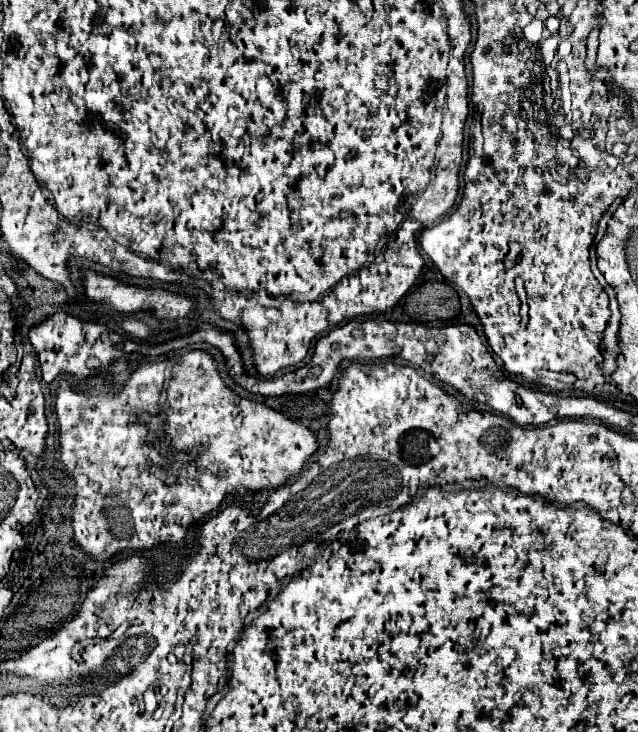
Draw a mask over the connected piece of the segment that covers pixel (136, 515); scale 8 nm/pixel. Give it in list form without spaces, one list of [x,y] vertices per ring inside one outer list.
[[[189,351],[183,355],[175,355],[171,359],[167,359],[169,367],[165,367],[165,361],[159,363],[145,363],[141,365],[137,371],[131,373],[129,381],[125,383],[123,391],[117,397],[105,395],[105,397],[97,397],[91,391],[75,391],[67,381],[61,381],[61,387],[57,391],[57,419],[61,425],[61,461],[65,465],[65,472],[75,483],[76,495],[73,504],[73,529],[75,529],[75,543],[79,549],[83,549],[85,553],[91,553],[95,559],[111,559],[117,557],[119,551],[131,551],[131,549],[153,549],[157,545],[177,545],[183,547],[183,539],[185,533],[189,529],[189,525],[201,517],[205,517],[207,513],[211,513],[213,509],[217,509],[223,501],[223,497],[229,493],[229,489],[239,489],[239,487],[247,487],[247,489],[259,489],[259,487],[277,487],[281,483],[285,483],[289,477],[295,477],[301,473],[305,461],[317,453],[319,445],[317,445],[317,437],[303,425],[287,419],[285,415],[237,397],[231,389],[227,389],[219,377],[217,365],[213,361],[213,357],[205,351]]]

